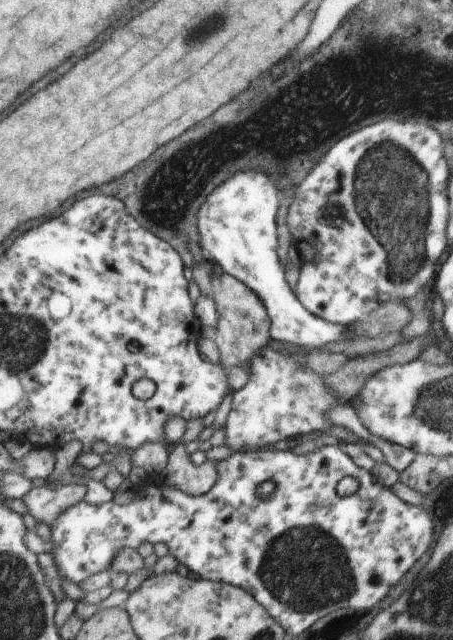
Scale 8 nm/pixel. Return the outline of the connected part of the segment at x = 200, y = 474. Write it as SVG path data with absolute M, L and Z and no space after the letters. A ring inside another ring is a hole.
M181 441L171 447L167 467L162 472L164 484L185 494L202 496L215 486L219 464L218 460L207 460L201 466L195 466L187 452L187 442Z

